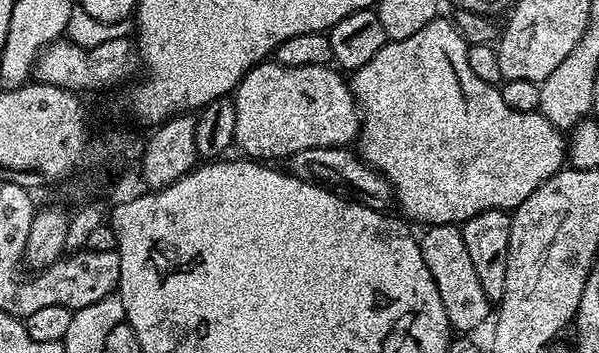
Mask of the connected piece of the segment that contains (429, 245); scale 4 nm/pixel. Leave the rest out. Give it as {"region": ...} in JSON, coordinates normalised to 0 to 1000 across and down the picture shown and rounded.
{"region":[[[720,637],[701,663],[706,745],[713,745],[713,768],[720,768],[720,790],[726,790],[726,813],[733,813],[733,847],[740,847],[740,881],[746,881],[751,935],[770,949],[783,949],[810,907],[820,898],[820,858],[806,824],[806,802],[800,802],[800,779],[793,779],[793,754],[786,745],[786,722],[780,722],[780,700],[773,688],[773,666],[763,637]]]}

